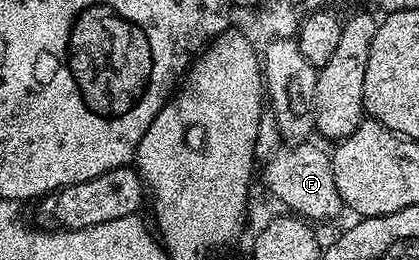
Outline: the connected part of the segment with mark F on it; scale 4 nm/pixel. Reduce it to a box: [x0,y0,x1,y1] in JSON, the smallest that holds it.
[263,140,345,223]

